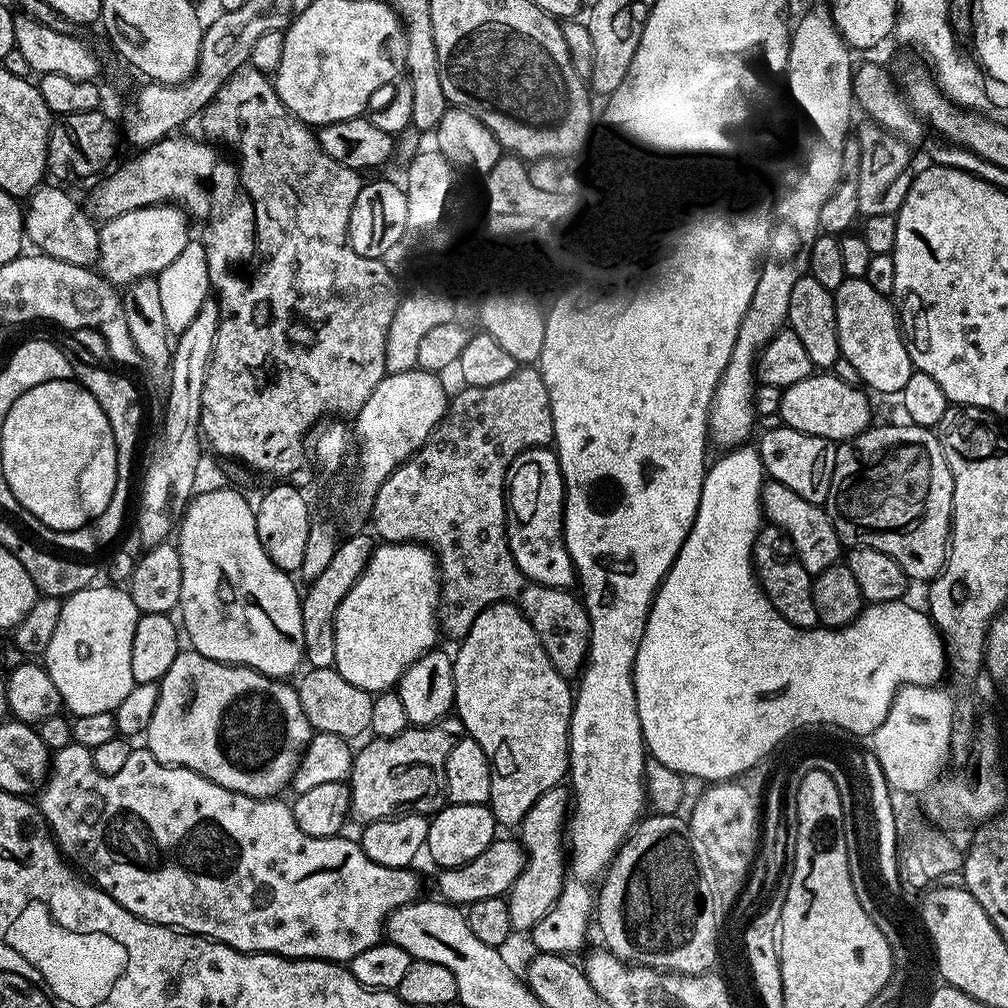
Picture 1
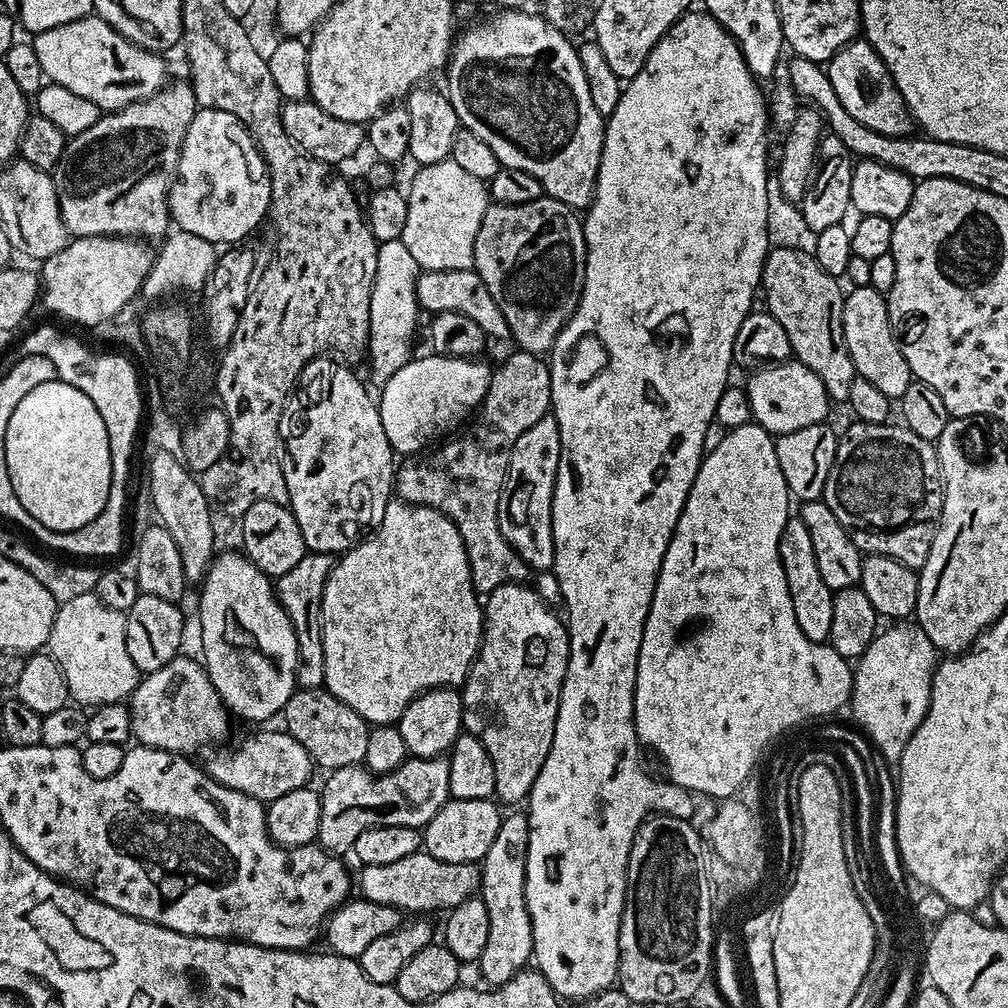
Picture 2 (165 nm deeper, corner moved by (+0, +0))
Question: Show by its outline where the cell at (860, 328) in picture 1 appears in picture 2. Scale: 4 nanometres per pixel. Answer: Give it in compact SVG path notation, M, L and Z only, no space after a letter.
M870 286L853 287L851 291L844 298L842 334L846 338L846 350L850 350L850 358L856 367L856 375L866 378L866 382L873 384L877 390L882 390L882 394L886 394L889 400L899 401L914 377L906 358L902 358L896 335L892 333L885 293Z

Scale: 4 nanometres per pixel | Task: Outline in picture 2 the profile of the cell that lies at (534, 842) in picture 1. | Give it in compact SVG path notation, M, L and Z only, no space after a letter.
M512 810L503 817L498 826L498 834L494 834L494 842L490 842L490 850L486 850L483 860L479 861L480 886L478 895L486 902L486 910L490 910L490 934L486 941L486 950L482 950L478 961L480 972L489 980L489 985L505 984L514 974L525 971L532 960L532 927L528 907L524 905L524 883L526 882L526 854L530 842L528 818L523 811Z

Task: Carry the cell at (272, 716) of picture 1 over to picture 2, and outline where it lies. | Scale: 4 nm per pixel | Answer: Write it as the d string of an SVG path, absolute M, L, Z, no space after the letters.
M187 654L166 662L162 670L147 673L132 691L130 707L132 735L146 748L192 754L195 748L211 740L220 740L228 732L230 713L227 705L218 690L214 690L203 663L199 659L191 660Z

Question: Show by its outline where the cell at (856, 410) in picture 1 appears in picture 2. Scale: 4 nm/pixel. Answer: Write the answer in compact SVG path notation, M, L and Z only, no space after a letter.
M793 358L782 364L774 364L770 368L762 368L751 373L746 383L748 401L752 411L752 420L765 433L773 437L790 434L794 430L802 430L802 426L823 424L829 419L830 401L826 394L826 386L822 386L822 378L814 374L799 360Z

